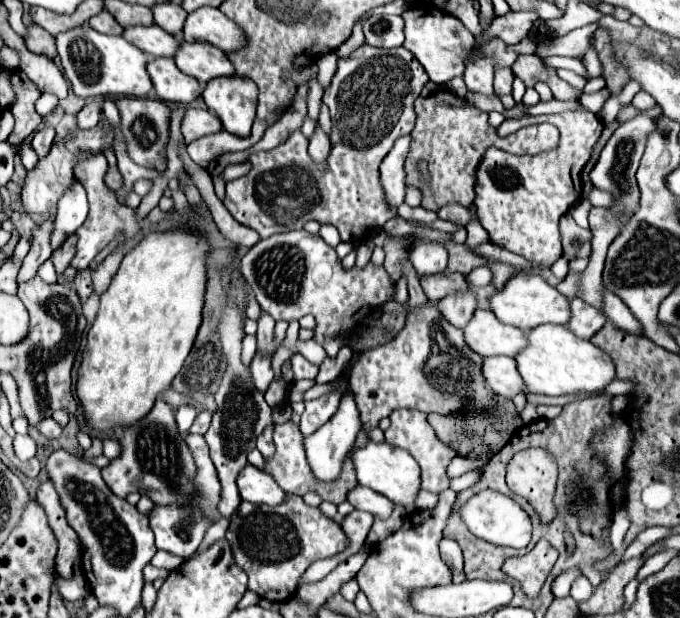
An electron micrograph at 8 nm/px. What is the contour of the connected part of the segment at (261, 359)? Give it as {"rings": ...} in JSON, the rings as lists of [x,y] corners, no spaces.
{"rings":[[[255,354],[253,362],[251,362],[251,378],[253,378],[253,386],[262,392],[266,392],[273,380],[273,370],[271,370],[271,358]]]}

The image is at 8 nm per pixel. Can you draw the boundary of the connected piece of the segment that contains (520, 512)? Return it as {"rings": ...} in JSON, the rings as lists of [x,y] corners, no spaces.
{"rings":[[[483,490],[469,498],[461,506],[461,520],[465,522],[468,529],[484,540],[501,546],[511,546],[511,548],[525,548],[531,542],[531,518],[529,514],[509,496],[493,492],[493,490]]]}

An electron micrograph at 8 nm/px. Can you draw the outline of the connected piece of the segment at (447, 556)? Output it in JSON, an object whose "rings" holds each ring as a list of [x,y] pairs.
{"rings":[[[449,538],[441,540],[441,558],[443,562],[451,568],[453,572],[453,582],[465,582],[465,572],[463,572],[463,556],[461,556],[461,548],[459,544],[455,544]]]}

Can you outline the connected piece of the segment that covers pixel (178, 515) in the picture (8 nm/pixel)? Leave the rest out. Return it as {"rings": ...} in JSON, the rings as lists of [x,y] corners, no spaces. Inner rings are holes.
{"rings":[[[187,434],[185,440],[195,456],[199,496],[189,506],[155,506],[149,514],[149,522],[151,522],[151,530],[155,534],[157,550],[165,550],[165,552],[181,556],[181,558],[187,558],[197,550],[207,528],[213,524],[213,520],[217,516],[217,502],[219,502],[219,478],[215,476],[215,466],[211,464],[205,438],[197,436],[197,434]]]}

